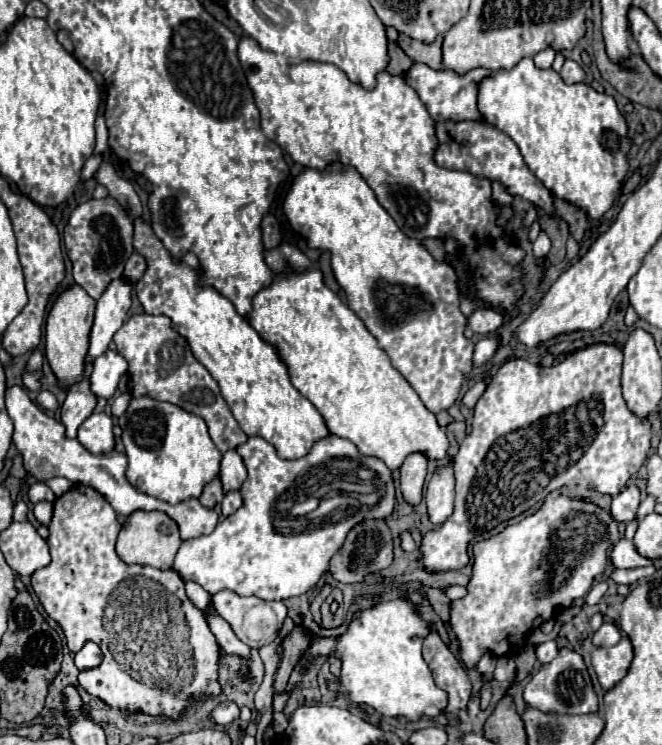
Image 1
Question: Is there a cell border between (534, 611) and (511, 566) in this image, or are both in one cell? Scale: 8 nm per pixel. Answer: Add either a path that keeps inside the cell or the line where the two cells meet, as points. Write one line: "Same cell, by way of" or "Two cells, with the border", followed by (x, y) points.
Same cell, by way of (524, 590)

